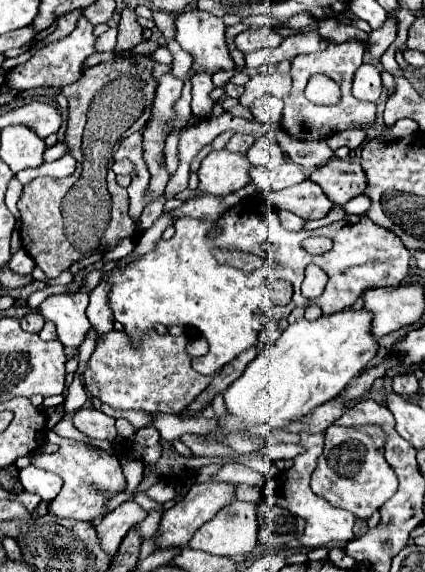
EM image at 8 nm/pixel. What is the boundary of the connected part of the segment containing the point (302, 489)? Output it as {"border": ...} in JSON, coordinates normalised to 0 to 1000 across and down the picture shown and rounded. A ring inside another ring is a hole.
{"border":[[[760,753],[755,760],[727,760],[727,757],[708,757],[708,781],[718,781],[718,788],[708,795],[699,795],[689,802],[689,816],[680,823],[666,823],[652,837],[638,837],[624,851],[624,869],[638,872],[647,883],[685,893],[689,900],[704,900],[713,907],[722,907],[722,921],[713,939],[704,942],[718,956],[812,956],[821,946],[831,946],[831,914],[835,904],[821,893],[802,893],[779,886],[760,869],[741,865],[727,851],[727,827],[736,827],[746,802],[760,788]]]}

